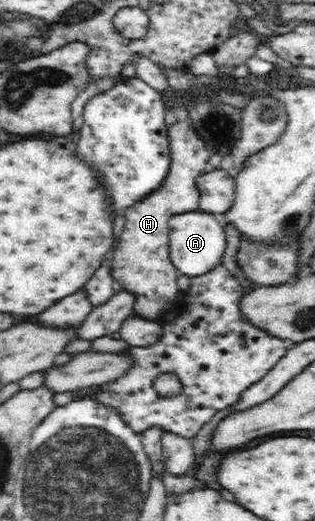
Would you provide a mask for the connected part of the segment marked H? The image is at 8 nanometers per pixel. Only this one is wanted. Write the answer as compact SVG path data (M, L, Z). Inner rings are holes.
M180 121L168 129L170 148L170 169L165 181L158 189L148 197L142 198L134 206L130 206L125 212L125 223L122 233L118 238L114 251L108 257L109 266L112 268L113 278L121 286L121 291L134 295L134 314L147 320L159 321L160 317L170 309L173 301L180 295L179 271L171 262L169 256L169 219L174 215L198 210L198 199L201 197L197 188L197 178L204 174L206 161L210 157L208 145L204 137L198 133L196 126L190 127L188 121Z

